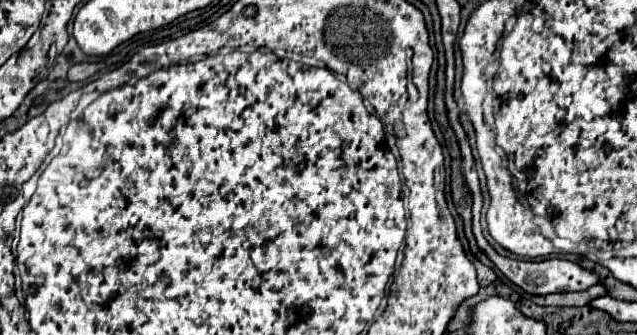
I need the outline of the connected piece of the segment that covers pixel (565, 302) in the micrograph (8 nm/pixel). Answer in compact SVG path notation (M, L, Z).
M592 285L590 289L578 291L578 293L554 293L544 297L544 305L560 305L560 307L580 307L588 305L588 301L606 295L606 289L602 285Z

